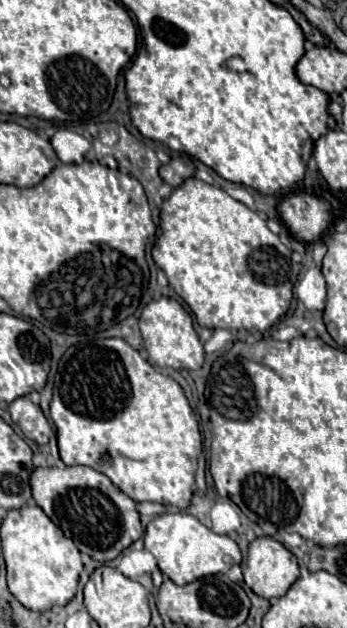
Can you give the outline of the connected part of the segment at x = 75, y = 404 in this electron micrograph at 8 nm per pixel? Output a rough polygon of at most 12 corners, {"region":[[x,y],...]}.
{"region":[[125,340],[71,346],[61,460],[189,506],[203,448],[183,388]]}

